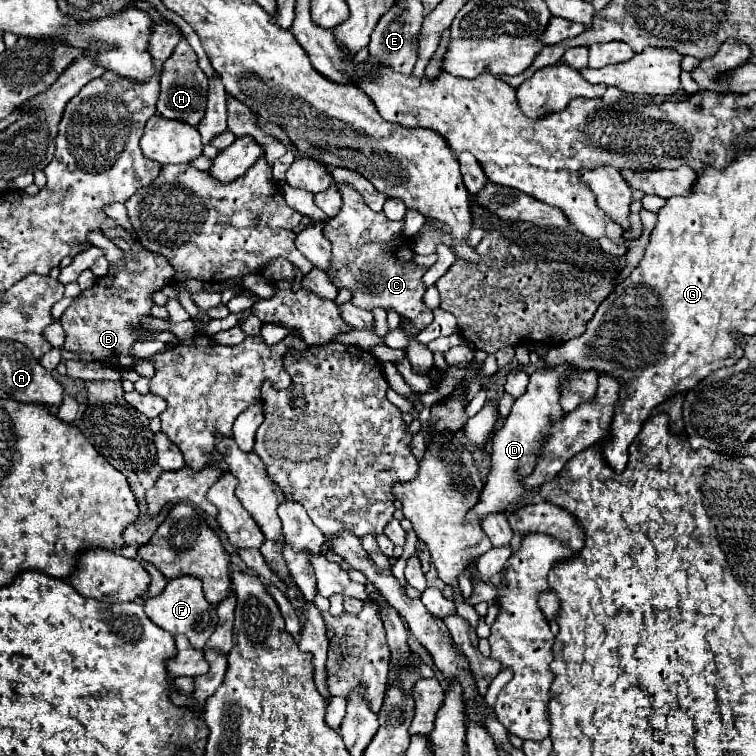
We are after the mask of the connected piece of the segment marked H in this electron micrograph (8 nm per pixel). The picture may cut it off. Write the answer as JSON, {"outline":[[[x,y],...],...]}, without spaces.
{"outline":[[[184,40],[178,42],[174,54],[164,62],[162,78],[160,78],[160,98],[158,98],[158,112],[156,116],[170,118],[170,120],[180,120],[190,126],[196,126],[206,112],[206,102],[208,102],[208,78],[200,70],[196,54],[192,46]]]}

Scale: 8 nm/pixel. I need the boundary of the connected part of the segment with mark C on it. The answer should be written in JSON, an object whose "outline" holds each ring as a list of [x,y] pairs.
{"outline":[[[334,182],[334,186],[338,188],[338,192],[342,194],[342,210],[338,216],[334,218],[328,218],[324,222],[324,236],[330,240],[332,244],[332,260],[330,260],[330,268],[328,268],[328,278],[330,282],[342,290],[350,290],[352,292],[352,304],[356,304],[358,308],[362,310],[374,310],[374,308],[384,308],[384,310],[394,310],[400,320],[402,320],[402,330],[412,338],[408,342],[408,346],[404,348],[404,354],[406,358],[410,360],[412,368],[416,372],[430,372],[434,368],[434,358],[432,358],[432,352],[428,350],[426,344],[420,344],[416,338],[418,332],[422,332],[430,322],[432,322],[432,310],[424,306],[422,302],[422,296],[426,292],[426,286],[422,282],[422,276],[426,272],[424,266],[418,266],[414,264],[414,250],[412,250],[412,242],[410,238],[404,236],[404,220],[388,220],[384,216],[384,212],[374,212],[368,204],[364,204],[362,196],[350,186],[350,184],[338,184]]]}

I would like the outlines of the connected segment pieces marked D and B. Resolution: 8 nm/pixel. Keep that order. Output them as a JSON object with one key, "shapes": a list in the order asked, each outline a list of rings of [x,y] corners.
{"shapes":[[[[542,368],[530,376],[530,384],[526,392],[520,398],[516,398],[512,412],[504,422],[504,428],[498,430],[494,436],[494,452],[490,458],[488,480],[486,480],[486,486],[482,490],[478,504],[468,512],[470,520],[482,520],[484,516],[492,512],[506,512],[514,508],[514,504],[524,492],[520,478],[532,474],[532,468],[536,464],[536,456],[540,452],[540,444],[544,436],[548,436],[550,426],[556,420],[560,420],[564,414],[558,402],[560,400],[560,378],[564,378],[570,372],[574,372],[574,368],[554,368],[552,372]]],[[[106,218],[100,224],[100,232],[106,238],[110,238],[112,242],[116,242],[116,238],[126,240],[130,246],[130,252],[122,250],[124,264],[122,266],[110,264],[106,276],[98,278],[96,286],[82,290],[72,300],[68,310],[62,314],[62,318],[58,322],[62,324],[62,328],[66,332],[64,350],[74,352],[78,356],[78,360],[98,360],[116,370],[130,370],[140,360],[132,354],[134,342],[150,340],[150,338],[136,336],[130,328],[142,328],[140,320],[144,316],[152,316],[150,314],[150,310],[154,306],[152,294],[162,290],[166,284],[170,284],[174,280],[174,268],[168,264],[168,260],[164,256],[152,254],[146,248],[142,248],[140,242],[136,242],[136,238],[132,236],[132,232],[124,230],[112,218]]]]}

